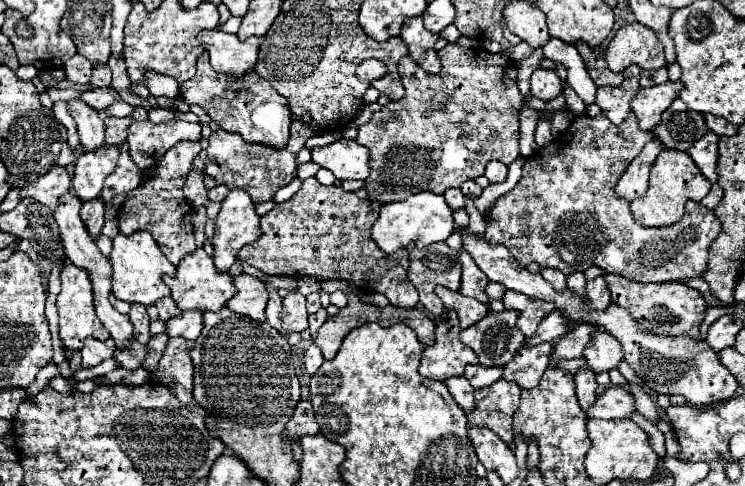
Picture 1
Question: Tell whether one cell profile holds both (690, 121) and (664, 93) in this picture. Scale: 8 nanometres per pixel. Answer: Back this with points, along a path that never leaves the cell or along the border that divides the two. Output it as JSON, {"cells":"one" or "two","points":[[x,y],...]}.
{"cells":"two","points":[[653,131],[661,121],[663,112],[679,97]]}

